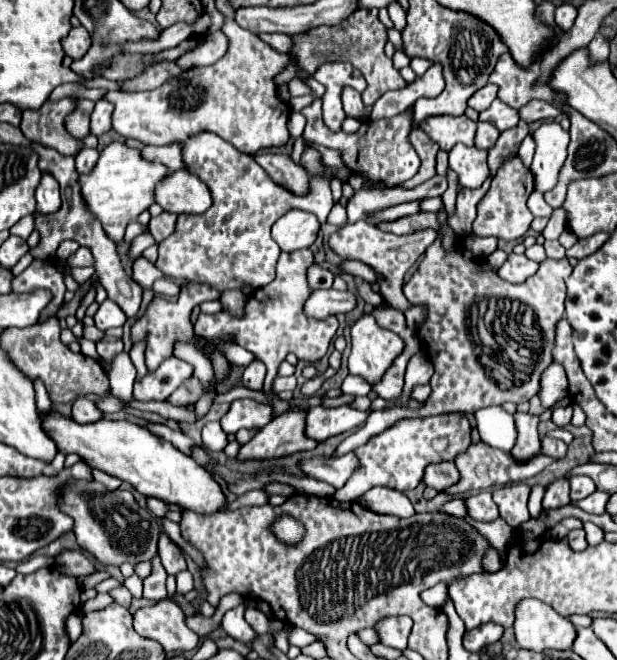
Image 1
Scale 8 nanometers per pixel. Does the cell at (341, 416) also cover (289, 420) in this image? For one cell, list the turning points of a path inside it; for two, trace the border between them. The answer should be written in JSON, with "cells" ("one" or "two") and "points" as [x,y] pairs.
{"cells":"two","points":[[310,408],[309,410],[307,410],[305,432],[308,437],[311,437],[312,439],[315,439],[319,442]]}

